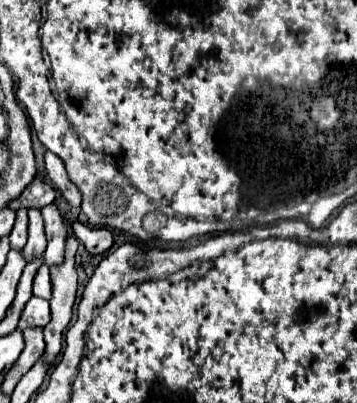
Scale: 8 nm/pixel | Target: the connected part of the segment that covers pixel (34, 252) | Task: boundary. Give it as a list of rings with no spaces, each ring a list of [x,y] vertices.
[[[29,210],[29,240],[23,248],[23,256],[27,262],[35,260],[35,258],[41,258],[43,252],[45,252],[45,232],[43,232],[43,218],[41,218],[41,212],[39,210]]]

